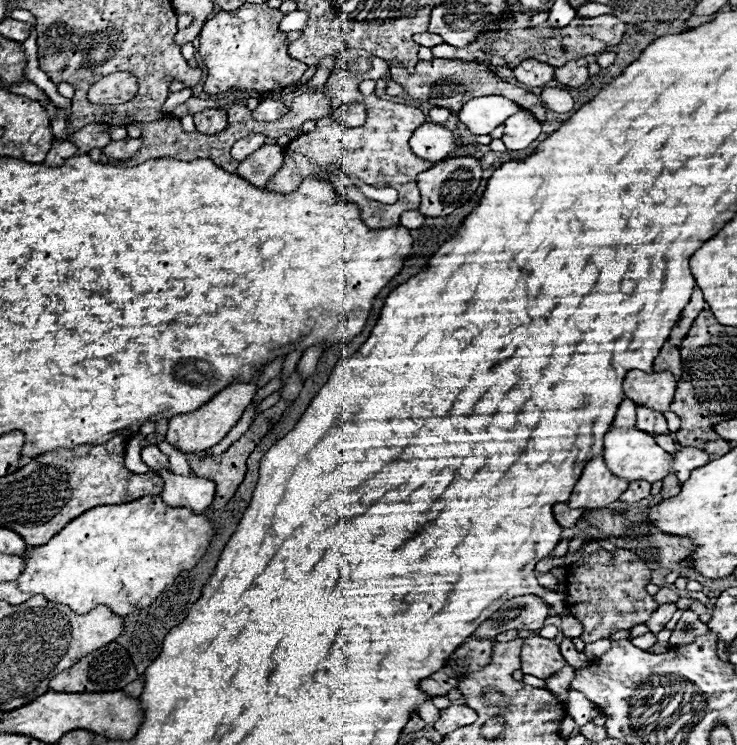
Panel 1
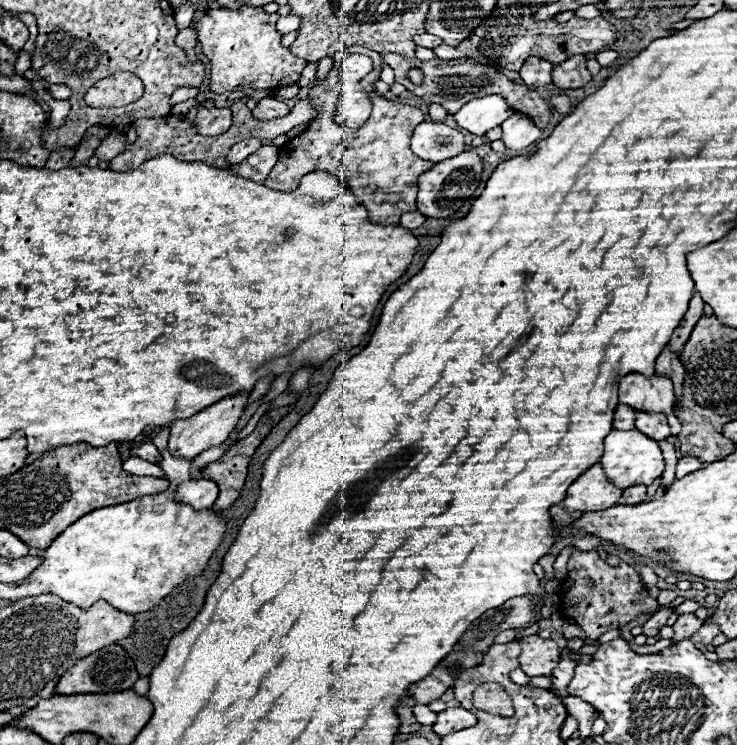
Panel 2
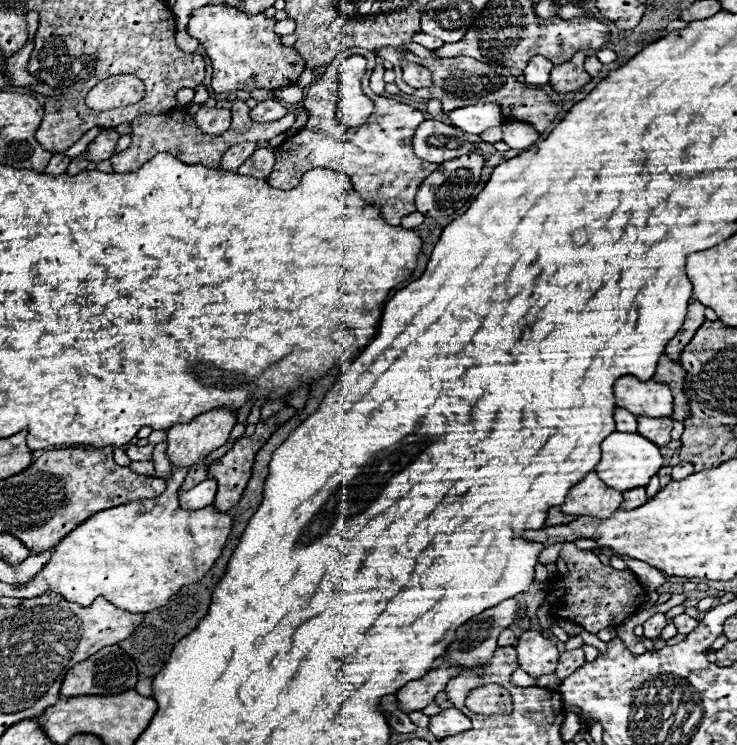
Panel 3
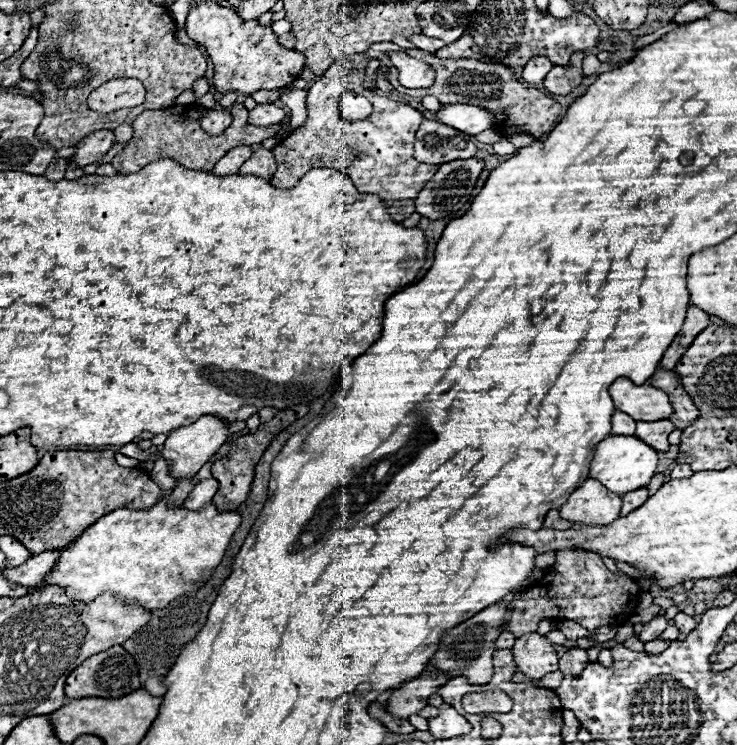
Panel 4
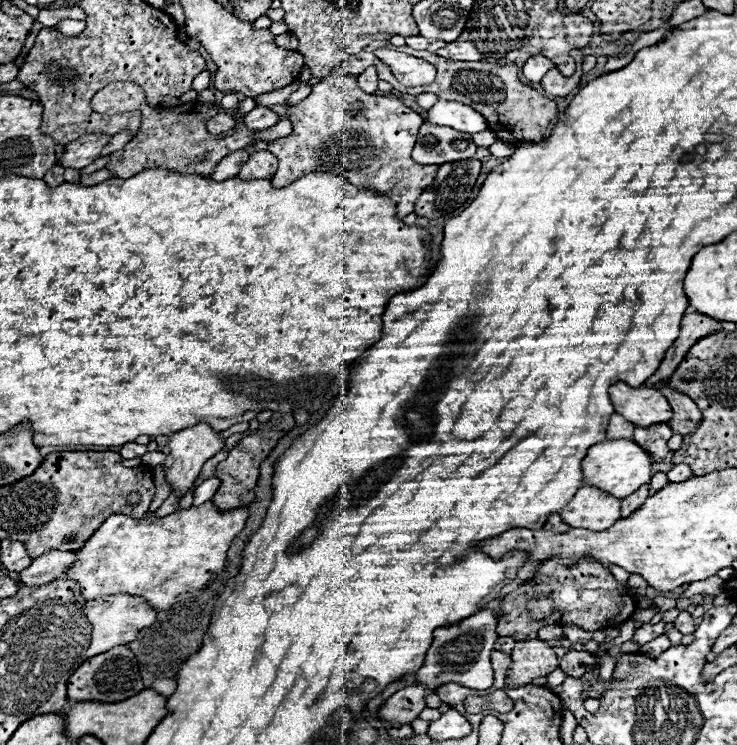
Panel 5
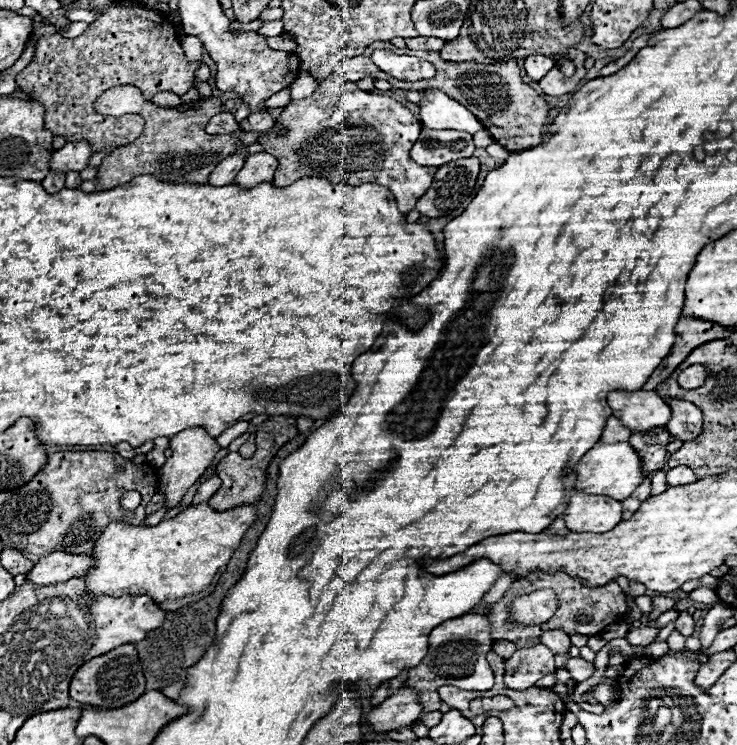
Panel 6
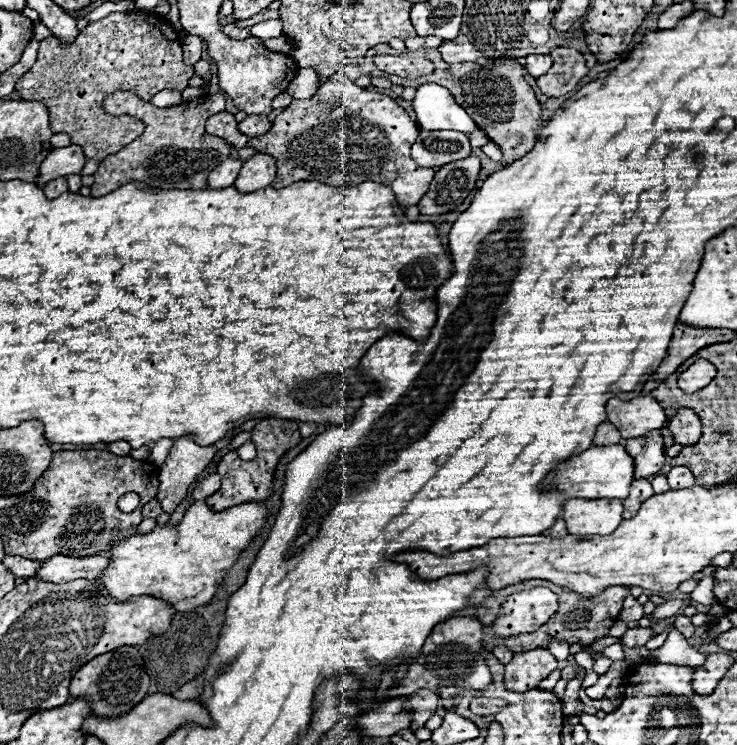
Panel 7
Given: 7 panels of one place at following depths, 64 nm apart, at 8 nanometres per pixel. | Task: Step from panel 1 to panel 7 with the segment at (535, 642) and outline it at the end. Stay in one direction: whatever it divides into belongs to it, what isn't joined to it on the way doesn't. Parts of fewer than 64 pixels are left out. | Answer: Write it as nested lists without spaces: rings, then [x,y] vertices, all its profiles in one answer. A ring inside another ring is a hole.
[[[544,648],[514,654],[512,662],[506,666],[504,684],[512,692],[528,692],[538,688],[538,684],[548,678],[554,670],[558,670],[558,662]]]

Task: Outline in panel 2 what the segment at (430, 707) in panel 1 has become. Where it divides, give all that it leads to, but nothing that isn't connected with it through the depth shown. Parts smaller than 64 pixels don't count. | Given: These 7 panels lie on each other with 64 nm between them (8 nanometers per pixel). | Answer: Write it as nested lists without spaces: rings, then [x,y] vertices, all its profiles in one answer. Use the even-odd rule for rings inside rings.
[[[414,706],[412,712],[414,712],[414,716],[416,716],[420,726],[432,726],[432,722],[436,720],[436,714],[430,712],[428,706]]]

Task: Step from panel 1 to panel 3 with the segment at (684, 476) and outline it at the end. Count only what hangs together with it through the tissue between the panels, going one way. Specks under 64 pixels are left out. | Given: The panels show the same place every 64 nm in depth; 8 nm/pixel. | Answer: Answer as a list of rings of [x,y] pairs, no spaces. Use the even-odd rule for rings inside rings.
[[[612,432],[604,442],[600,444],[602,448],[602,460],[596,464],[594,472],[598,472],[600,480],[606,482],[606,486],[612,486],[618,492],[632,490],[636,486],[648,486],[648,480],[658,474],[662,466],[662,456],[660,448],[640,434],[628,434],[628,432]],[[680,462],[678,466],[672,468],[670,476],[672,476],[674,480],[680,480],[680,478],[688,478],[688,474],[692,474],[692,472],[694,472],[694,466],[692,466],[690,462]]]

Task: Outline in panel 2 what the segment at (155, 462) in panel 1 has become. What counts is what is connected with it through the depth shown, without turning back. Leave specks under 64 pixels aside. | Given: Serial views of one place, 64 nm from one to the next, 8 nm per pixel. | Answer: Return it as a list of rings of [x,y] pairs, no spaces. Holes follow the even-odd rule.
[[[146,442],[146,444],[140,444],[140,446],[132,448],[130,456],[142,458],[142,460],[148,460],[148,462],[156,462],[158,460],[158,450],[156,450],[156,446],[152,442]]]

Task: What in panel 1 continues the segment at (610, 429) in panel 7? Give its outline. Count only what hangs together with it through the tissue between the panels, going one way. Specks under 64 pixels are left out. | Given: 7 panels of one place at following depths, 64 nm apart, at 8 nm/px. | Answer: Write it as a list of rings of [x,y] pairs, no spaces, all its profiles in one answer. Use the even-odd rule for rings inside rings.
[[[622,400],[622,404],[618,406],[616,418],[612,422],[614,428],[632,428],[636,422],[636,412],[634,412],[634,404],[630,400]]]

